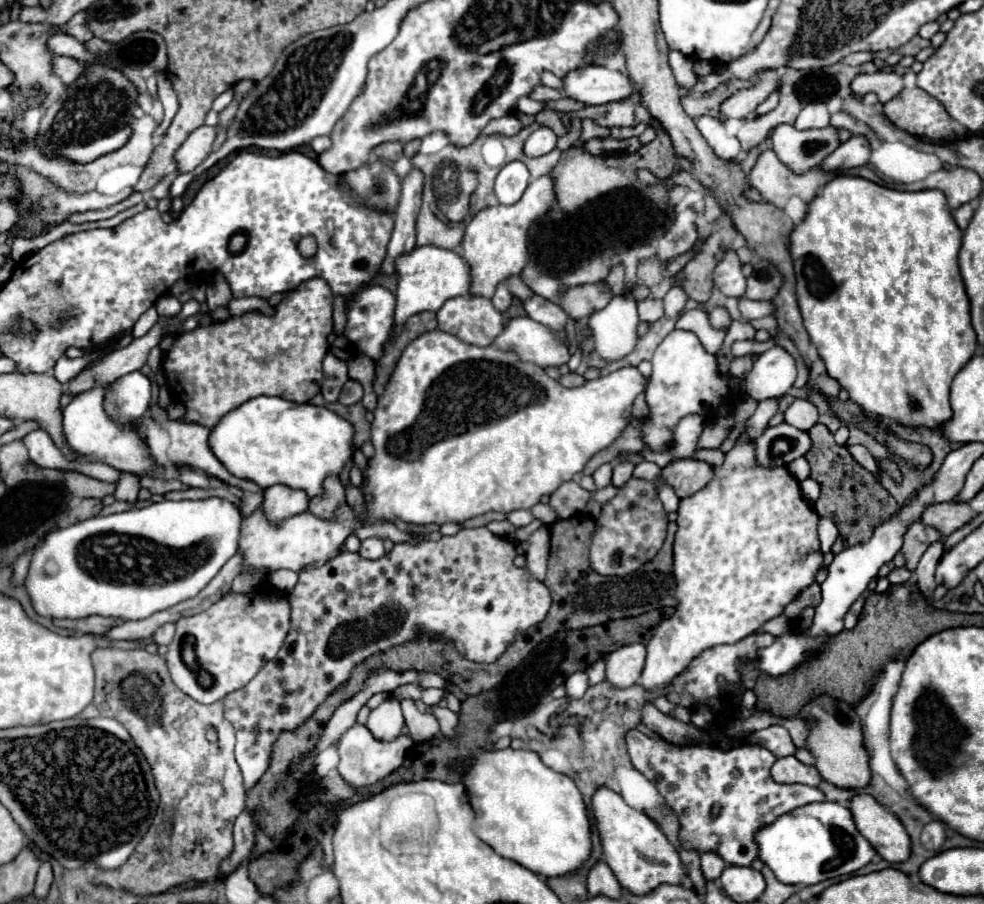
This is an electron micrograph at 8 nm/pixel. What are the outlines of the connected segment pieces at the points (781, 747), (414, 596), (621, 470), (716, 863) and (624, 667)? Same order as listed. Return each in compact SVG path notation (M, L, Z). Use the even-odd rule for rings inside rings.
M768 726L764 730L752 732L752 736L748 738L748 742L760 744L760 746L768 748L776 758L790 756L796 750L796 746L790 740L790 734L788 734L788 730L784 726Z
M472 528L472 530L460 530L458 534L454 536L442 536L438 542L432 542L432 540L424 540L416 546L412 544L396 544L394 550L390 554L384 554L382 558L378 560L364 560L360 554L352 554L352 552L342 552L338 558L330 560L328 564L320 566L320 568L306 568L300 578L298 578L298 584L294 586L292 592L288 592L288 600L290 600L290 608L292 608L292 614L290 614L290 630L288 630L288 636L278 652L278 656L270 662L264 664L264 668L258 672L258 676L254 676L254 680L250 680L244 688L240 690L234 690L230 692L230 696L224 698L224 716L226 720L234 726L236 730L236 762L242 770L242 776L244 776L244 786L250 790L260 778L262 774L266 772L268 768L268 762L270 762L270 754L272 754L272 744L274 740L278 738L278 734L282 730L294 730L296 726L304 724L312 714L314 710L344 682L348 682L350 678L350 672L352 668L362 662L366 656L374 654L374 652L382 652L382 650L388 650L392 646L398 646L398 644L404 644L408 640L412 640L418 632L428 632L428 634L434 634L438 636L440 640L446 640L450 644L456 646L456 650L460 654L464 654L466 658L474 660L474 662L494 662L504 650L506 646L516 638L518 632L522 630L528 630L536 624L540 624L548 610L550 610L550 590L544 586L544 582L536 580L526 568L518 568L514 566L514 558L516 558L516 540L508 540L508 538L502 538L502 536L496 536L492 534L488 528Z
M624 460L624 462L618 462L618 464L614 466L612 484L614 484L616 488L618 488L618 486L622 486L622 484L626 484L626 480L630 480L630 478L632 478L634 466L636 466L636 464L632 464L632 462L628 462L628 460Z
M704 852L700 856L700 860L702 860L702 874L706 880L716 880L722 874L722 870L726 868L726 862L714 852Z
M628 644L606 658L606 680L616 688L628 688L638 682L646 660L644 644Z

